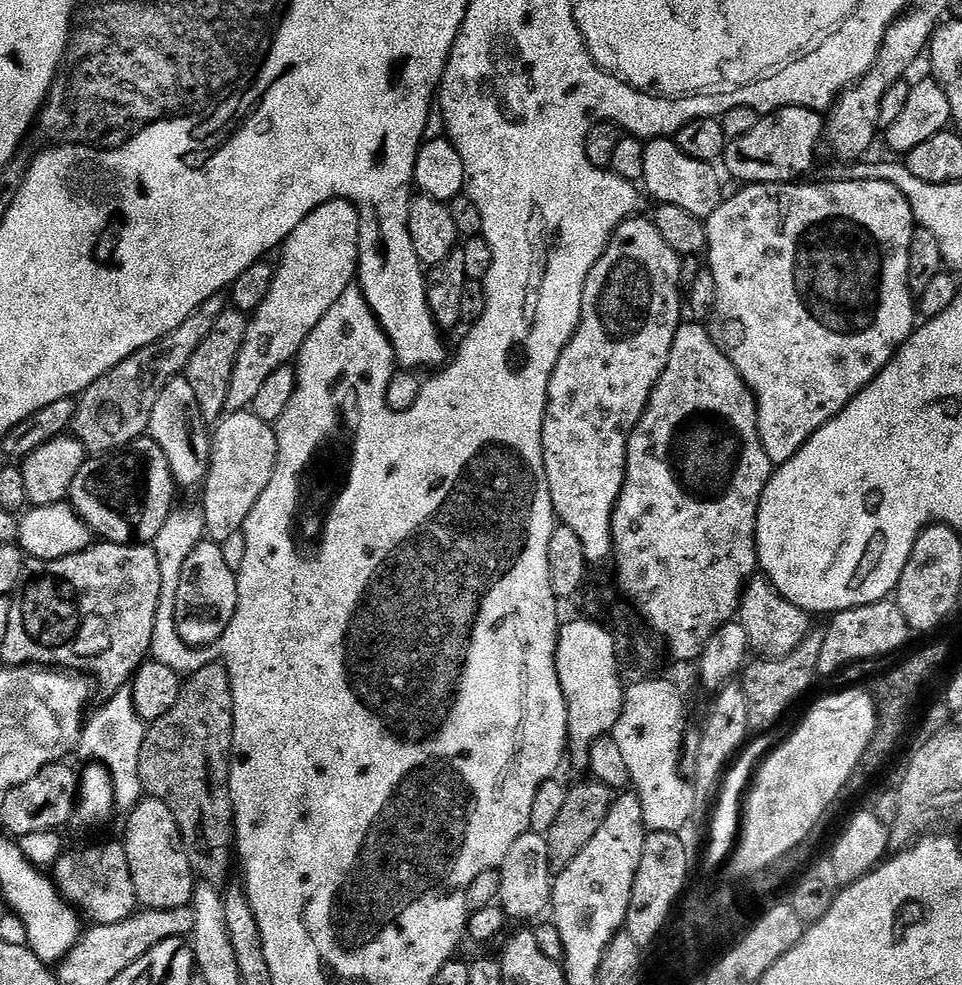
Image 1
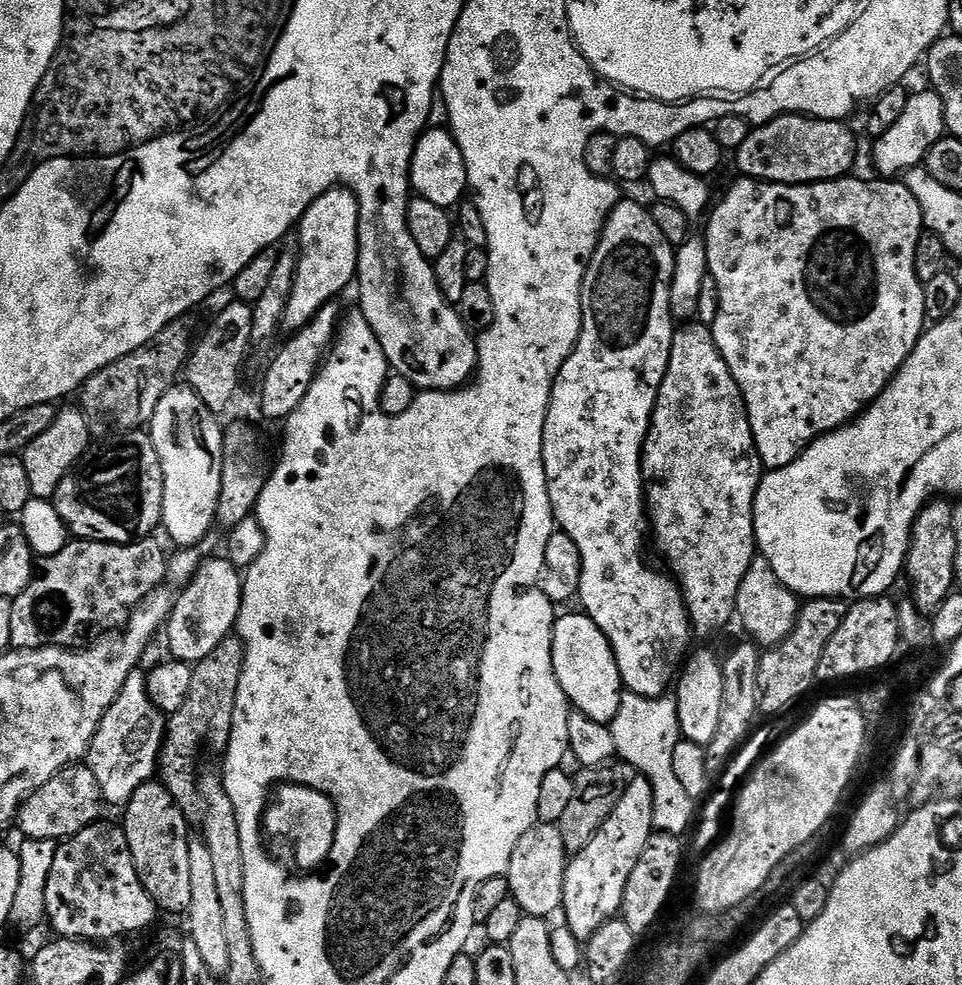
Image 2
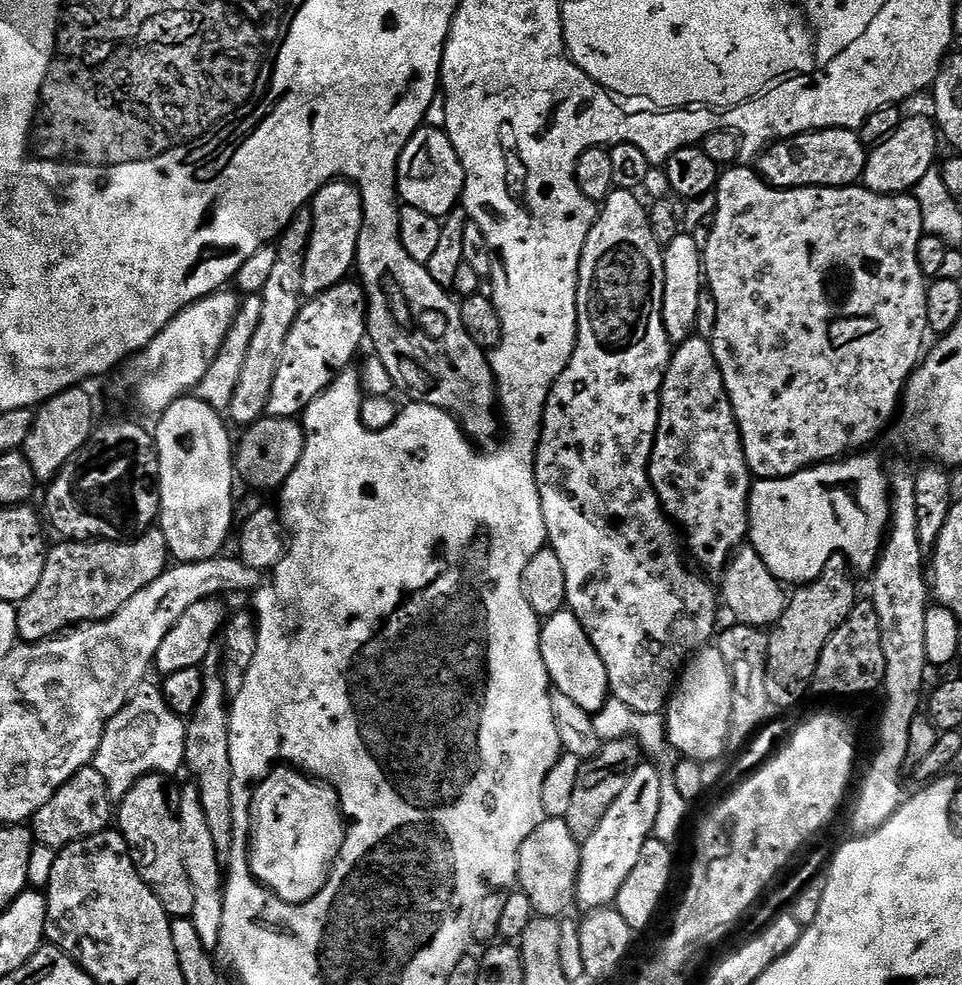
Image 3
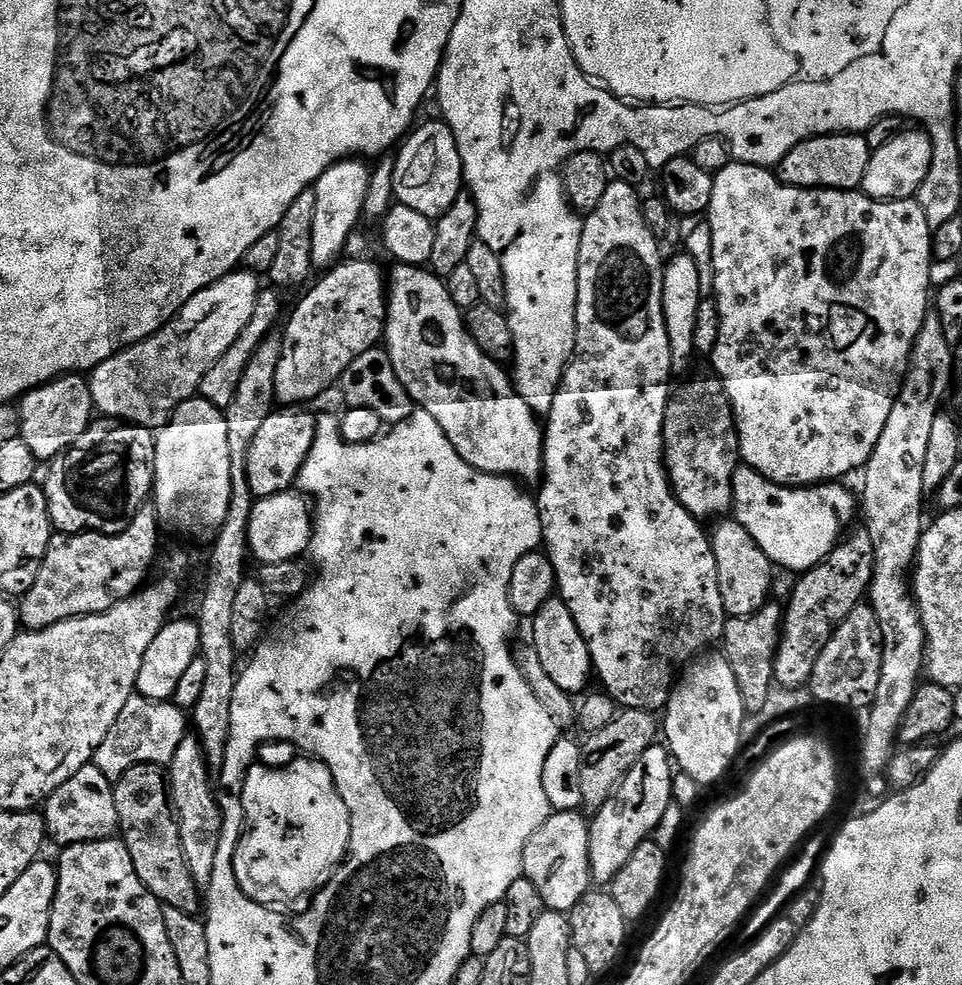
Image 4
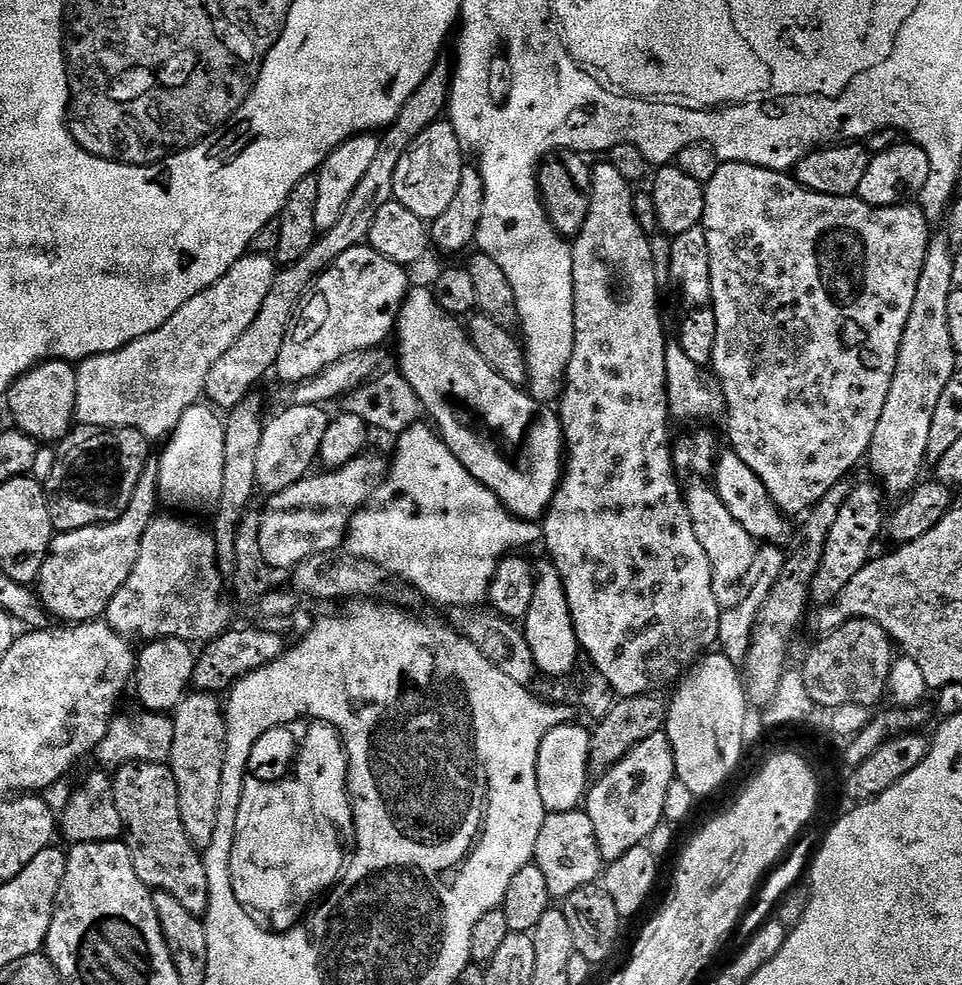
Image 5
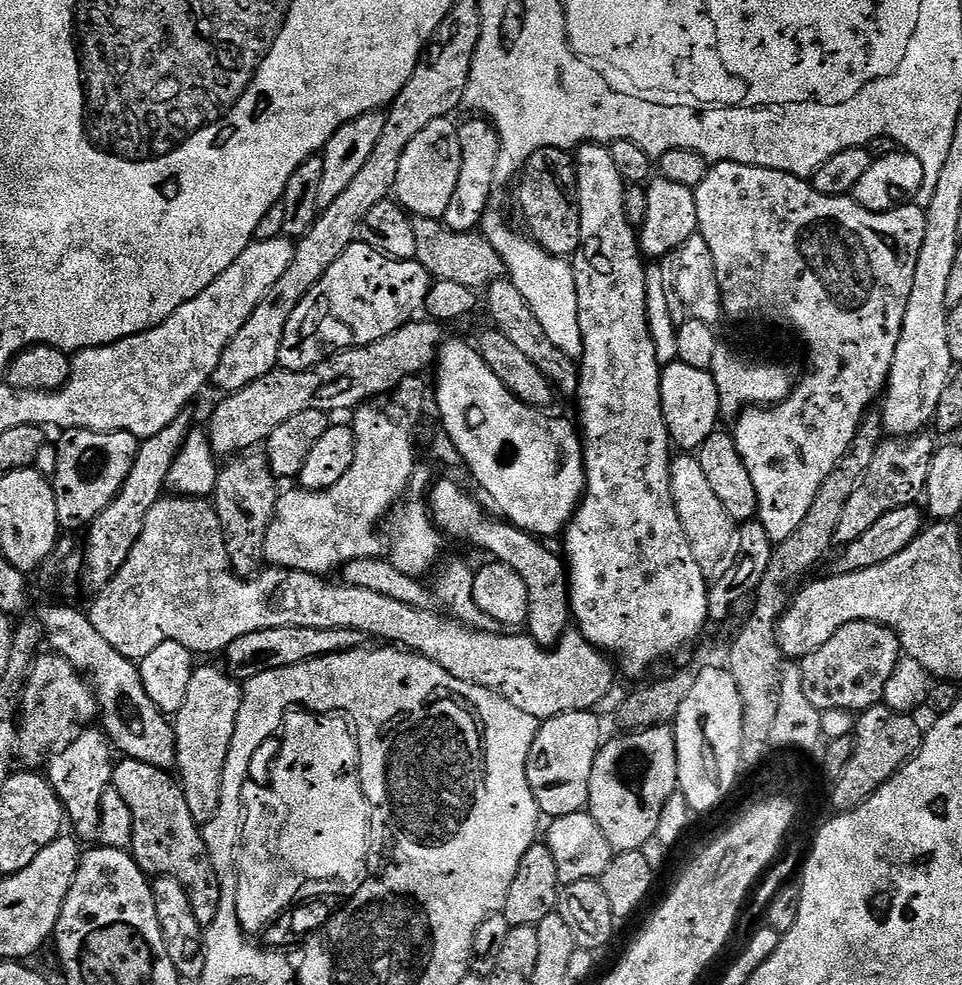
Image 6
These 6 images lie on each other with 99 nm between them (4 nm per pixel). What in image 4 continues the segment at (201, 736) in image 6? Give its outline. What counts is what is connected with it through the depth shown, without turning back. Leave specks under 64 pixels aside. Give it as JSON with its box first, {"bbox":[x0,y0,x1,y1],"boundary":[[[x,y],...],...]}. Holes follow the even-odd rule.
{"bbox":[167,734,222,890],"boundary":[[[194,734],[182,738],[167,773],[168,790],[172,793],[172,811],[175,812],[180,827],[186,866],[196,885],[206,890],[210,886],[210,876],[214,874],[218,838],[222,838],[222,814],[217,793],[214,791],[213,773],[208,767],[208,759],[204,756],[200,739]]]}

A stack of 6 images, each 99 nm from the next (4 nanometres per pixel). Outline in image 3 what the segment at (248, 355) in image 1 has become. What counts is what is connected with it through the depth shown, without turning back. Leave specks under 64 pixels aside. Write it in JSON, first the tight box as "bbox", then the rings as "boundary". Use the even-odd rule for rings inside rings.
{"bbox":[302,180,362,298],"boundary":[[[334,180],[324,187],[310,205],[312,237],[306,254],[306,274],[302,274],[302,290],[311,298],[330,290],[335,284],[349,279],[358,260],[358,245],[362,230],[362,198],[360,189],[346,180]]]}

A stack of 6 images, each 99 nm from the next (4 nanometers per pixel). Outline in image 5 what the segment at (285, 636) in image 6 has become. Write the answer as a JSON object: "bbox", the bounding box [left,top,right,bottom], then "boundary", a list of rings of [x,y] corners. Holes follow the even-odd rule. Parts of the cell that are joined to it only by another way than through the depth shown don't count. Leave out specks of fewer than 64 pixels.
{"bbox":[191,628,286,693],"boundary":[[[244,628],[241,632],[229,630],[199,649],[192,671],[191,687],[197,692],[227,693],[235,688],[242,677],[274,662],[285,651],[286,643],[284,644],[283,638],[276,632],[267,632],[264,628]]]}

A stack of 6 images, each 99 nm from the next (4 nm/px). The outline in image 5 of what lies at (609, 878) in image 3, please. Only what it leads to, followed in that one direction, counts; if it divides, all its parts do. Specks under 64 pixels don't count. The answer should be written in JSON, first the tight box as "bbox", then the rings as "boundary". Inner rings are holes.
{"bbox":[586,732,677,862],"boundary":[[[656,732],[650,738],[638,742],[634,750],[626,754],[613,768],[599,777],[600,780],[591,785],[586,793],[586,811],[590,822],[594,822],[594,838],[598,838],[598,850],[605,862],[622,858],[626,850],[634,850],[634,846],[644,844],[648,835],[664,820],[666,806],[666,790],[670,790],[670,782],[677,779],[675,756],[668,741],[668,733]]]}

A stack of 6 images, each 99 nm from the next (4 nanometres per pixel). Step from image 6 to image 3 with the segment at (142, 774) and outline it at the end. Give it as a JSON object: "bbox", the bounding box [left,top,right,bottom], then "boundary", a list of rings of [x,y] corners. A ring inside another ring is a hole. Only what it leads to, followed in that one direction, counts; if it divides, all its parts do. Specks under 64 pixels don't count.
{"bbox":[118,772,194,918],"boundary":[[[151,772],[134,781],[133,788],[118,804],[118,830],[124,836],[136,873],[142,882],[146,882],[146,886],[150,886],[154,898],[162,902],[162,910],[166,910],[169,918],[188,918],[194,910],[194,889],[190,886],[190,878],[182,862],[182,826],[176,809],[180,804],[180,794],[177,785],[172,785],[168,780],[171,779],[167,775]]]}

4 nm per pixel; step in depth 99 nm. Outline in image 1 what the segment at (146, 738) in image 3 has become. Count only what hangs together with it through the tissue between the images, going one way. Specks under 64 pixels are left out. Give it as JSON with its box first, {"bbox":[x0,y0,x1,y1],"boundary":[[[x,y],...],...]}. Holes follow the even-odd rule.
{"bbox":[77,685,147,813],"boundary":[[[124,685],[116,692],[111,693],[104,703],[93,715],[92,713],[87,717],[83,728],[81,729],[80,740],[77,744],[77,757],[84,759],[84,762],[93,762],[103,764],[108,773],[112,776],[114,803],[115,807],[123,813],[132,811],[137,802],[143,799],[144,791],[141,786],[140,771],[138,765],[141,761],[142,744],[145,741],[145,734],[147,732],[146,722],[134,709],[133,690],[131,685]]]}

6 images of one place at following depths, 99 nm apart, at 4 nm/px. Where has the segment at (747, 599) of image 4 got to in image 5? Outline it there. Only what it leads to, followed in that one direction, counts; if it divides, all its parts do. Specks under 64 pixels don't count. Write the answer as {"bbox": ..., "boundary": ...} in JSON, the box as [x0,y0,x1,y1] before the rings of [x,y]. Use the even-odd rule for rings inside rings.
{"bbox":[686,487,757,610],"boundary":[[[715,487],[687,489],[686,499],[690,522],[694,522],[694,534],[698,534],[698,542],[702,542],[702,550],[706,550],[710,558],[714,598],[721,610],[739,608],[746,596],[740,589],[740,583],[748,575],[753,575],[756,567],[757,541],[753,540],[751,534],[744,529],[742,522],[738,522],[738,518],[734,518],[734,514],[726,510]]]}

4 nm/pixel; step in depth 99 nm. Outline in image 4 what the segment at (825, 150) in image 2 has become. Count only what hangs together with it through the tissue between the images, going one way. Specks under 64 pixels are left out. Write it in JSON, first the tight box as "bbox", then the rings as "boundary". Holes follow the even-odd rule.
{"bbox":[778,134,873,192],"boundary":[[[860,134],[815,136],[790,150],[778,165],[780,181],[791,188],[833,188],[839,192],[859,189],[866,178],[873,149]]]}

